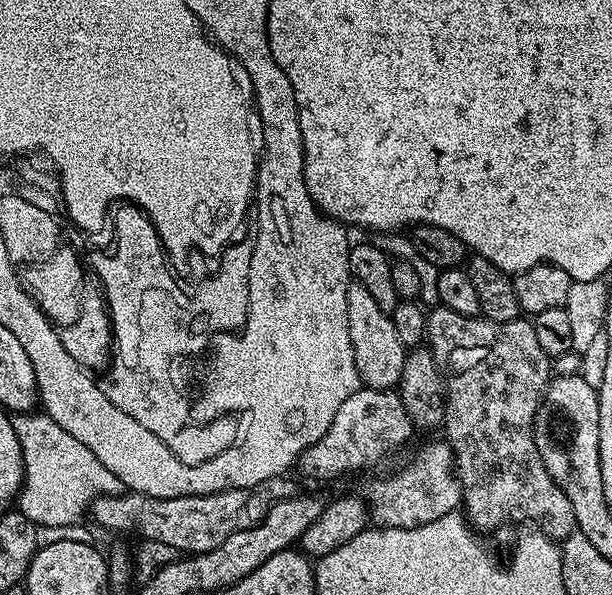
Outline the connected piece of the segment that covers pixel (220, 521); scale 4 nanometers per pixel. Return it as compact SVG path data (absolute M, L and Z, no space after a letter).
M287 475L270 477L261 483L250 485L248 489L222 489L216 493L189 493L181 497L146 497L143 493L124 491L112 497L98 497L91 505L89 517L103 529L116 529L119 533L125 532L126 529L136 529L140 538L169 543L169 547L177 547L180 554L194 555L213 551L213 547L221 547L221 543L225 543L229 535L245 531L263 521L271 506L296 496L297 489L289 478Z

